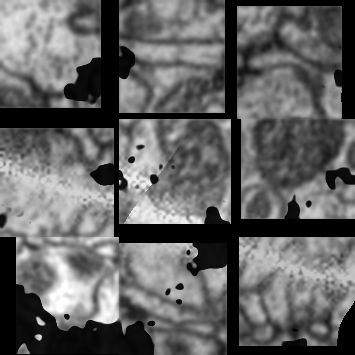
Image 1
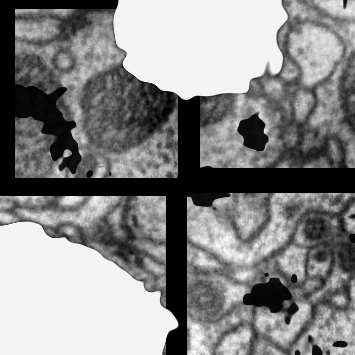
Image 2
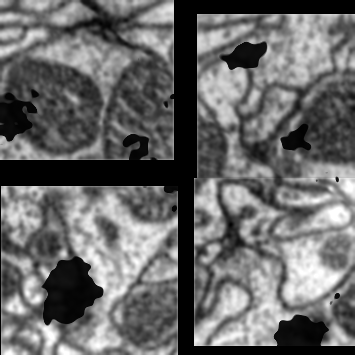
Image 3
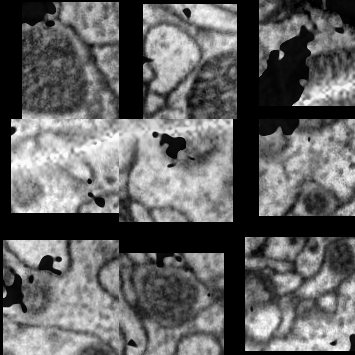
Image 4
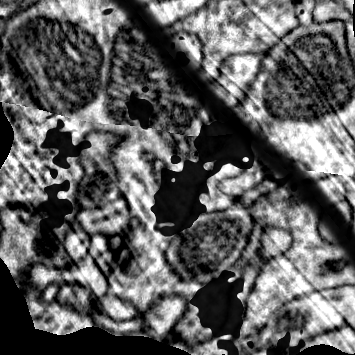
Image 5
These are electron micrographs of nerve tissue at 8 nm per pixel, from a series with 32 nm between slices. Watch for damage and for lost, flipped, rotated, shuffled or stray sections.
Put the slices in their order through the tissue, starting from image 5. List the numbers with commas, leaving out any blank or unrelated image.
5, 3, 4, 2, 1

